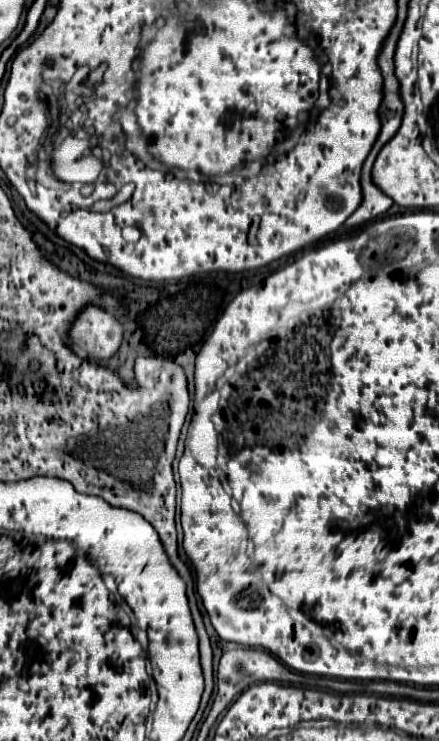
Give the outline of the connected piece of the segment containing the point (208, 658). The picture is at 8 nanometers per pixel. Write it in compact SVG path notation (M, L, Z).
M206 633L200 635L200 659L202 659L202 669L204 669L204 677L206 677L206 691L204 691L204 703L202 709L206 705L206 701L212 695L212 647L210 647L210 639Z

